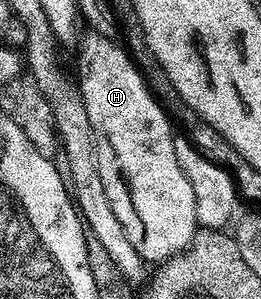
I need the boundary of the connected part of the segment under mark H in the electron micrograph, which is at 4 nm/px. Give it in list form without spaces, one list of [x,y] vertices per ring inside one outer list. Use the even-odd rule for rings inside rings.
[[[95,34],[81,39],[78,81],[82,102],[86,102],[94,129],[98,175],[132,252],[144,260],[163,262],[187,248],[197,234],[194,189],[174,155],[169,113],[153,96],[136,61],[116,42],[111,36]]]

